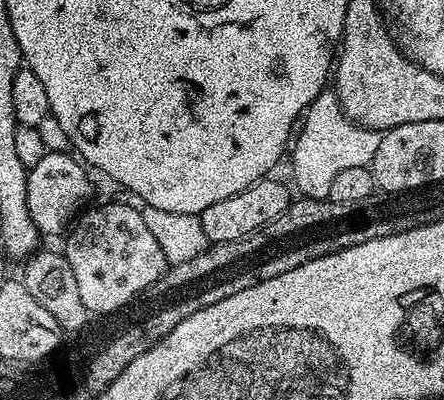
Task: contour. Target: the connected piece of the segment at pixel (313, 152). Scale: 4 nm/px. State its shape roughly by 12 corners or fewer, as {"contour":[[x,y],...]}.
{"contour":[[333,89],[302,115],[289,158],[297,193],[369,166],[379,131],[347,118]]}

